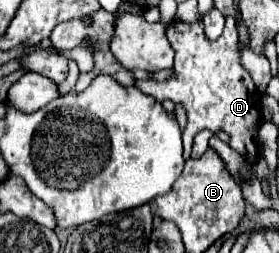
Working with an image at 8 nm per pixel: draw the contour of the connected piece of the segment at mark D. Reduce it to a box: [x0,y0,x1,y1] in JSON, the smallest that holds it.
[134,18,260,172]

